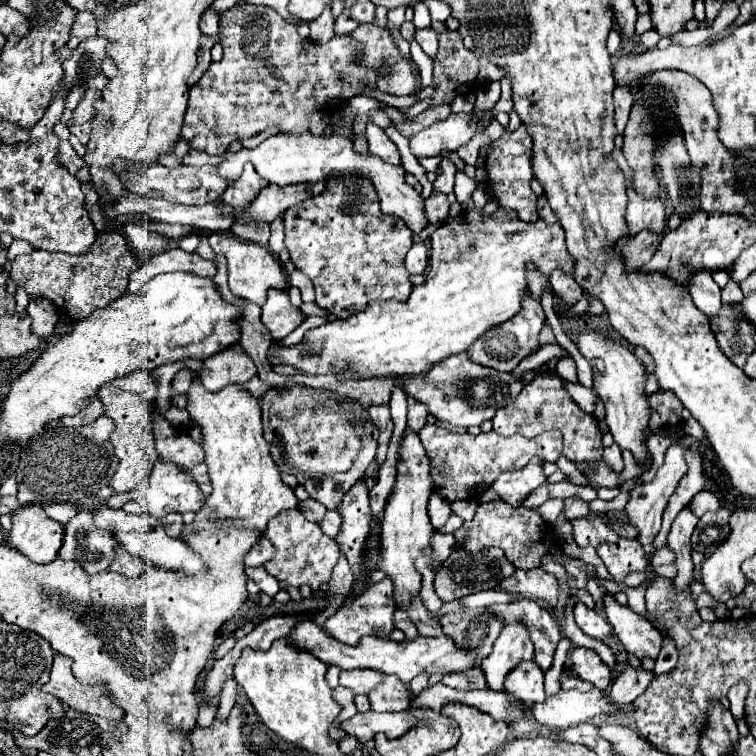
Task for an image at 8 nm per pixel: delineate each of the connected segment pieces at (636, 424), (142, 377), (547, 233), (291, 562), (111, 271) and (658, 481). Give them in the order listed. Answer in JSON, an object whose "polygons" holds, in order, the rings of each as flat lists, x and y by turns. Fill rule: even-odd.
{"polygons":[[[583,331,577,337,577,349,593,367,593,389,599,393,601,401,605,403,605,423,609,425,609,431,611,431,615,443,621,449,629,449,635,455,637,463,645,463,649,457,649,451,643,441,643,431,649,425,651,409,647,403,647,395,643,391,645,369,643,369,641,361,623,343,611,341,597,331],[597,361,605,361,605,371,599,371,595,367]],[[137,369,121,379,121,383,111,383,103,387,97,397,105,407,105,415,113,419,115,431,111,433,111,443,115,445,115,455,119,459,119,467,111,479,111,487,115,493,125,493,131,489,147,489,153,465,157,461,155,439,151,433,151,415,153,401,157,397,157,381,149,377,149,371]],[[497,209,491,217,483,217,483,211,467,211,457,219,449,219,447,225,439,227,431,235,433,243,433,263,429,259,429,269,425,273,425,283,413,287,409,299,405,303,399,301,373,301,367,309,353,313,353,317,345,321,327,321,321,327,315,327,305,333,305,339,311,343,315,351,321,351,321,357,315,359,299,359,299,347,281,349,277,343,271,345,269,363,285,363,293,365,309,375,327,373,327,367,333,365,339,371,351,369,357,377,389,377,389,375,407,375,407,373,423,373,431,365,441,359,463,353,469,345,485,333,489,327,515,317,521,309,523,295,527,293,527,271,525,265,533,263,539,273,549,277,555,269,563,273,573,273,575,261,565,250,564,230,561,225,543,227,543,219,533,223,521,223,515,217,509,217]],[[287,509,281,511,277,517,273,517,263,537,267,537,277,549,275,559,267,561,263,567,279,581,287,581,293,587,309,585,313,591,317,591,321,583,331,579,331,571,335,567,335,555,339,555,339,545,335,539,327,537,319,529,319,525,307,521,299,509]],[[97,235,95,243,85,255,69,255,55,251,33,251,31,255,17,255,11,265,11,279,23,285,31,297,51,299,65,315,79,321,91,315,99,307,107,307,119,299,125,289,129,275,139,267,139,259,127,247,121,235]],[[681,441,671,443,671,447,669,447,667,453,665,453,665,461,663,461,663,465,657,469,653,481,651,481,651,483,643,483,643,485,639,485,639,487,635,487,635,489,631,491,629,503,627,503,627,507,625,507,625,515,629,517,629,523,639,529,637,541,643,545,647,557,651,557,653,551,655,551,655,549,653,549,653,537,655,537,657,531,661,529,661,515,663,515,663,511,665,511,665,507,667,507,667,501,669,501,669,497,673,495,673,491,675,491,679,479,681,479,681,477,687,473,687,469,689,469,689,467,687,467,687,461,685,461,685,453,687,453,689,449,691,449,691,447,683,445]]]}

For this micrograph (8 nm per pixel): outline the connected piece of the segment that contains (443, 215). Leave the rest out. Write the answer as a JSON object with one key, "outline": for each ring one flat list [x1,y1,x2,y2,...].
{"outline":[[433,191,431,197,425,201,425,211,427,211,427,217,429,217,431,225,447,223,447,219,449,219,449,201,447,201,447,195]]}

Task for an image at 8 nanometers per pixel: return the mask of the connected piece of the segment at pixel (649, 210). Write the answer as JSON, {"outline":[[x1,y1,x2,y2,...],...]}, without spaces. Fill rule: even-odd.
{"outline":[[631,187,627,189,627,197,629,197,629,203,625,211,625,221,627,221,629,235,637,235,645,229,649,229,651,233,665,231,667,213,661,199,645,199,637,195]]}

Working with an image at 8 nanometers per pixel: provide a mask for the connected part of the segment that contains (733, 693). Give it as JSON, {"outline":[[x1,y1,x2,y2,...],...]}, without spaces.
{"outline":[[737,683,737,685,733,685,733,687,729,689,729,693,727,693,727,699,731,701,731,707,729,707,729,711,733,713,733,717,735,717,735,719,743,717,745,695,747,695,747,685,745,685,745,683]]}

